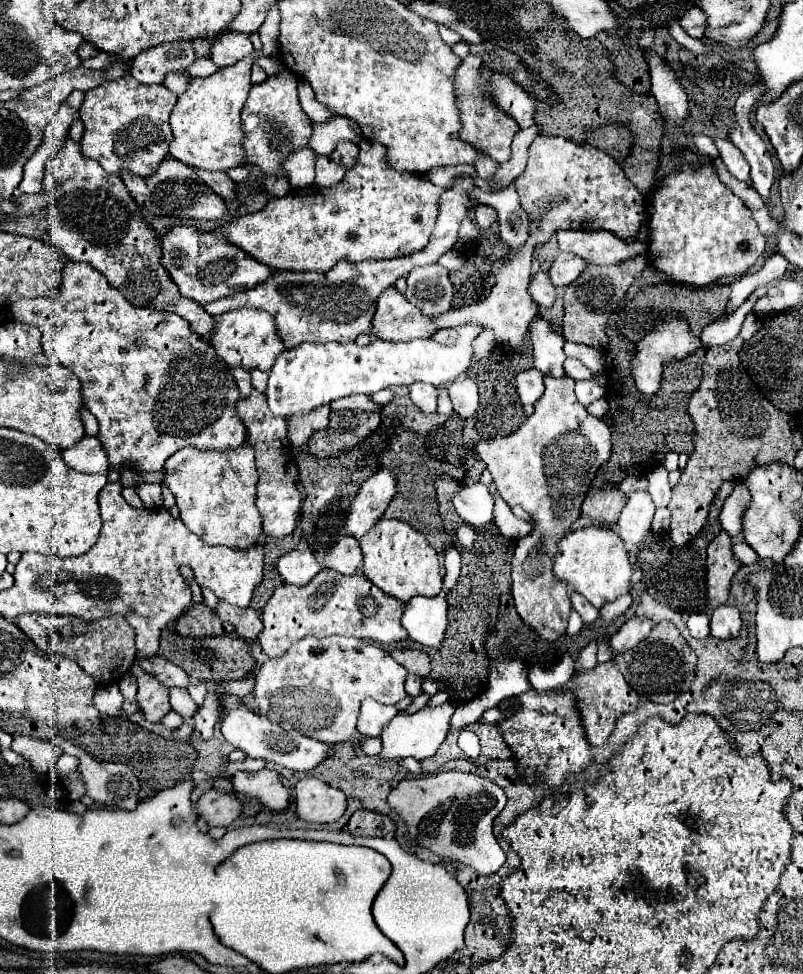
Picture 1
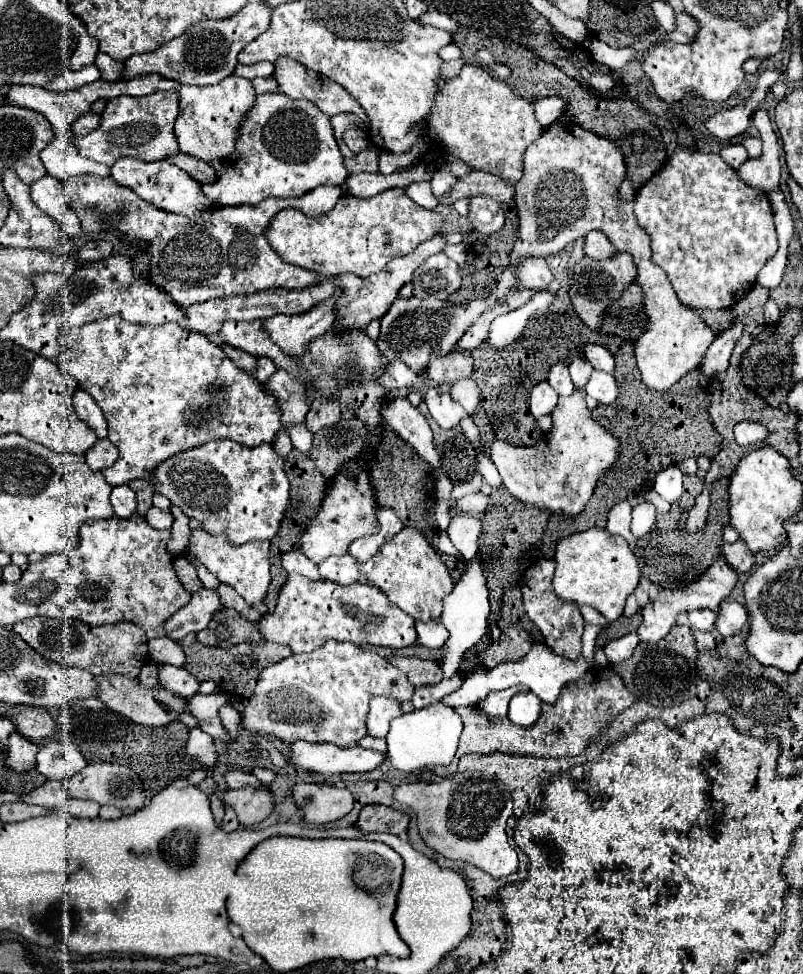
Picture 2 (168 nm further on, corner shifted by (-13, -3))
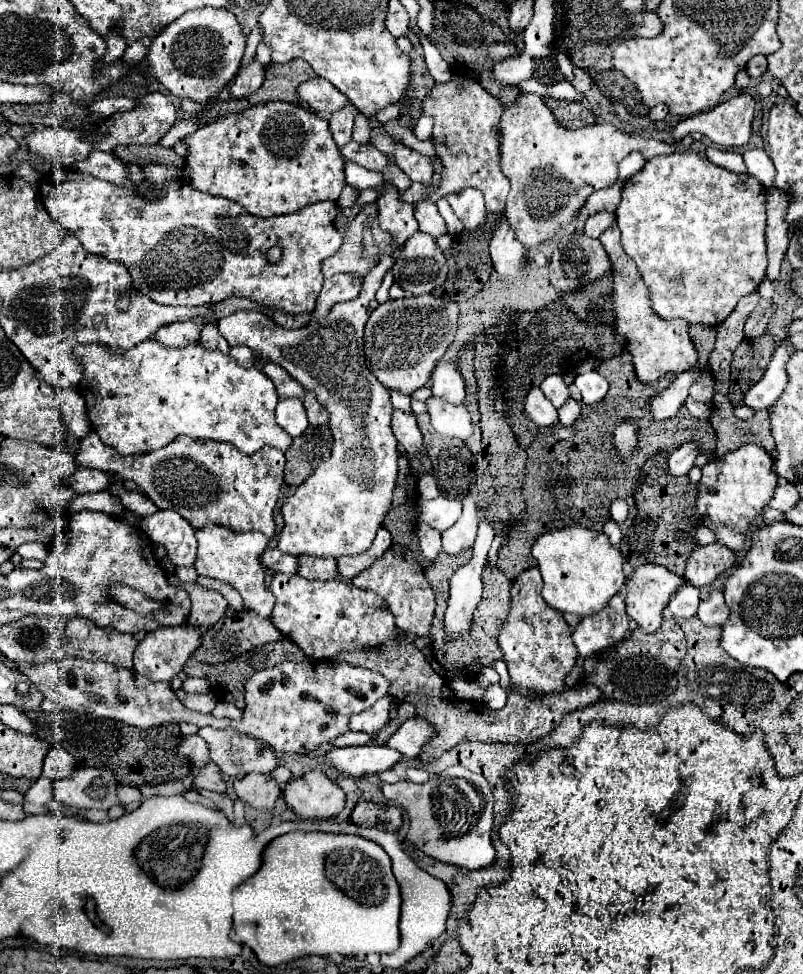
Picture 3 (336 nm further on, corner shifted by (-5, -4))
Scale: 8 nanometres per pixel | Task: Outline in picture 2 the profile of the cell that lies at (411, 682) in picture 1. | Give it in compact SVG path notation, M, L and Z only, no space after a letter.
M443 679L437 685L421 685L421 687L415 689L411 703L413 703L415 709L423 709L427 705L441 701L447 693L451 693L455 689L457 689L457 681L453 681L453 679Z

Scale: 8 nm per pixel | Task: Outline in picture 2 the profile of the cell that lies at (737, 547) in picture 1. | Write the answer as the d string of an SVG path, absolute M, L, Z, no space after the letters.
M739 539L735 543L725 543L721 549L721 555L739 573L745 573L755 565L755 553L749 551L749 547L747 547L747 543L743 543L743 539Z

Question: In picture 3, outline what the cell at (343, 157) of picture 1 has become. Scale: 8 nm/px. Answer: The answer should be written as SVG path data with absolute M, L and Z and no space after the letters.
M347 102L347 106L341 108L339 112L331 114L329 128L331 128L331 134L333 134L339 148L351 140L351 132L353 132L353 124L355 124L357 114L359 114L359 110L351 102Z

